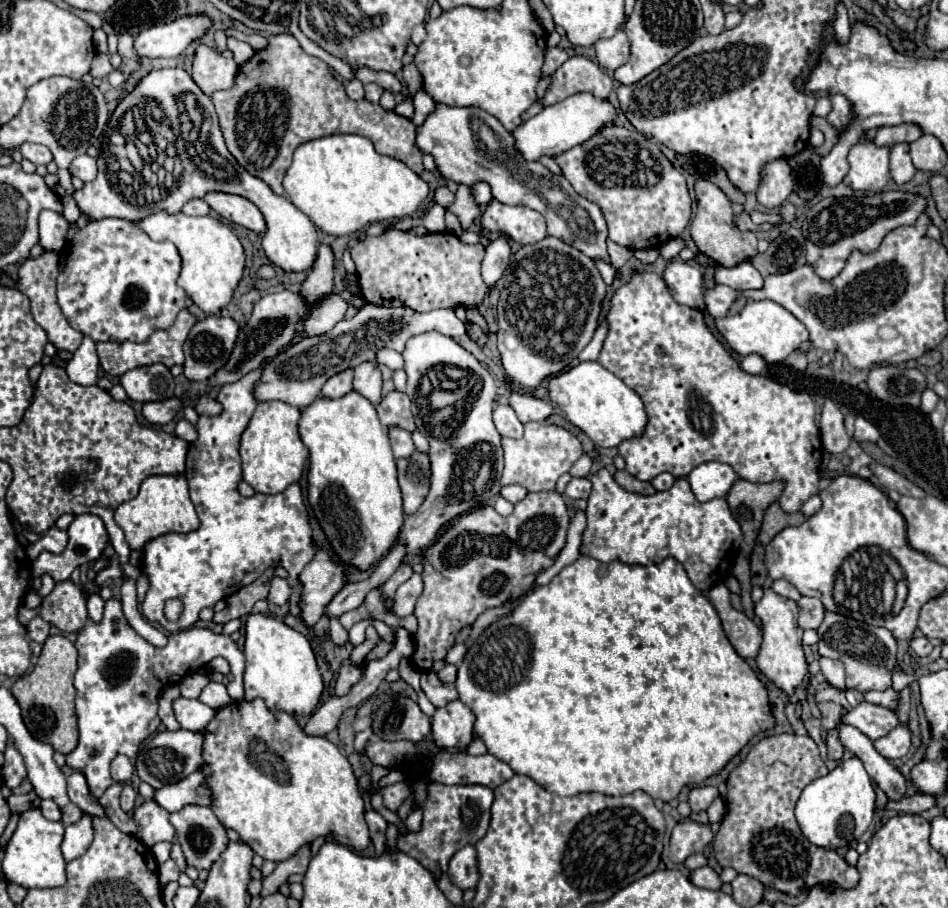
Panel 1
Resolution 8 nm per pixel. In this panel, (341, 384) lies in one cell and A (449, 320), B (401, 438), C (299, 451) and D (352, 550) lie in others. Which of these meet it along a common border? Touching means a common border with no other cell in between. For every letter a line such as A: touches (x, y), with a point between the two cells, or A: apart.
A: touches (331, 377)
B: apart
C: apart
D: touches (336, 397)

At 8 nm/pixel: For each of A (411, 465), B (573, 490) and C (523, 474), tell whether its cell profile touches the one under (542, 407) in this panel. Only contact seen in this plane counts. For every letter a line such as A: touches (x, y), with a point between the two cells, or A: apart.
A: apart
B: apart
C: touches (534, 420)

